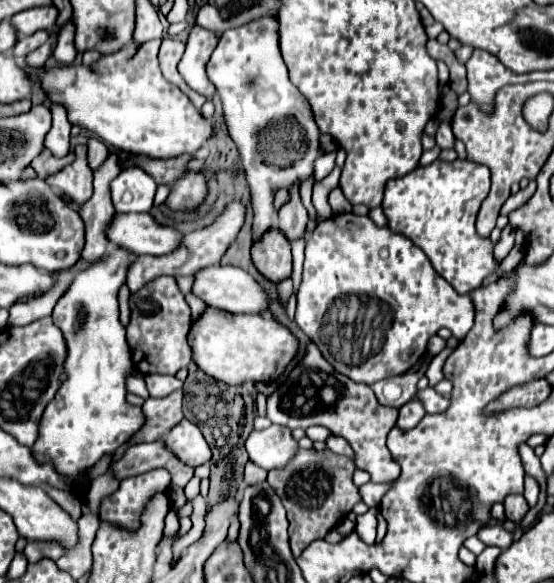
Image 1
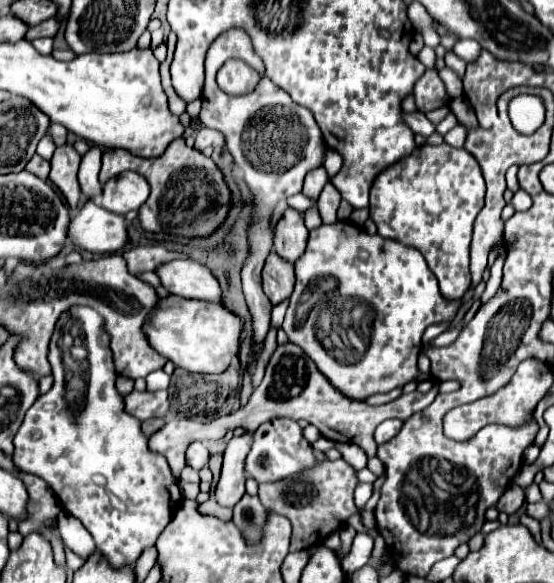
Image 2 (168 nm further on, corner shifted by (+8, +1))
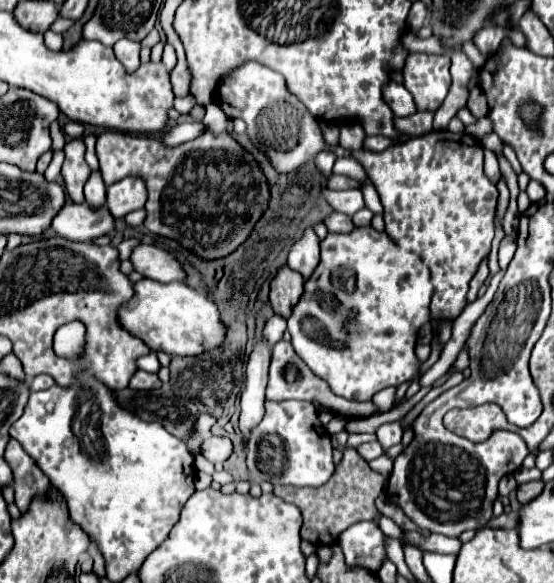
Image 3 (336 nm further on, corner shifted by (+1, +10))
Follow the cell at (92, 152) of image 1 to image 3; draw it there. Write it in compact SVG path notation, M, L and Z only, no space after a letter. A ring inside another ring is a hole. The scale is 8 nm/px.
M91 171L89 181L87 181L87 185L85 185L85 201L87 201L89 205L93 205L93 207L103 205L103 203L105 203L105 191L107 191L107 187L105 187L105 183L103 183L101 173L99 173L99 171Z

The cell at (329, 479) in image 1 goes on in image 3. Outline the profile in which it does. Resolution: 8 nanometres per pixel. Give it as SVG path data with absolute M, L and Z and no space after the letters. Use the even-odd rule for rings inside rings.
M345 449L341 463L335 467L333 477L321 487L293 487L293 485L275 485L273 495L293 503L303 513L301 539L313 545L331 545L337 541L339 533L343 533L349 525L359 521L371 521L377 513L375 499L385 491L387 477L375 473L367 461L355 451Z

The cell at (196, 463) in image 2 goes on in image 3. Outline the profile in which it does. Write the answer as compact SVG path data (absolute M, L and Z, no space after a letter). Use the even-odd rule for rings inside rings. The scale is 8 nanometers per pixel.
M209 437L203 441L201 445L201 455L205 459L209 459L211 463L223 463L233 451L233 445L231 445L231 439L229 437Z

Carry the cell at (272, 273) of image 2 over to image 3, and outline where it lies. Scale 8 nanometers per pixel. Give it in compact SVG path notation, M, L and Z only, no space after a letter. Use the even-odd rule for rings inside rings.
M283 265L277 275L271 281L271 293L269 301L275 313L289 317L289 309L297 303L297 297L303 293L303 275L289 269L289 265Z

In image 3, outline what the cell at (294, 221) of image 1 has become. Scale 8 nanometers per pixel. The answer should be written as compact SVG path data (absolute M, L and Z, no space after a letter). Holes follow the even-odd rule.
M307 227L303 237L293 243L289 257L287 257L287 265L293 271L299 271L303 277L309 277L309 273L313 273L313 269L317 267L319 261L319 237L315 235L313 227Z

